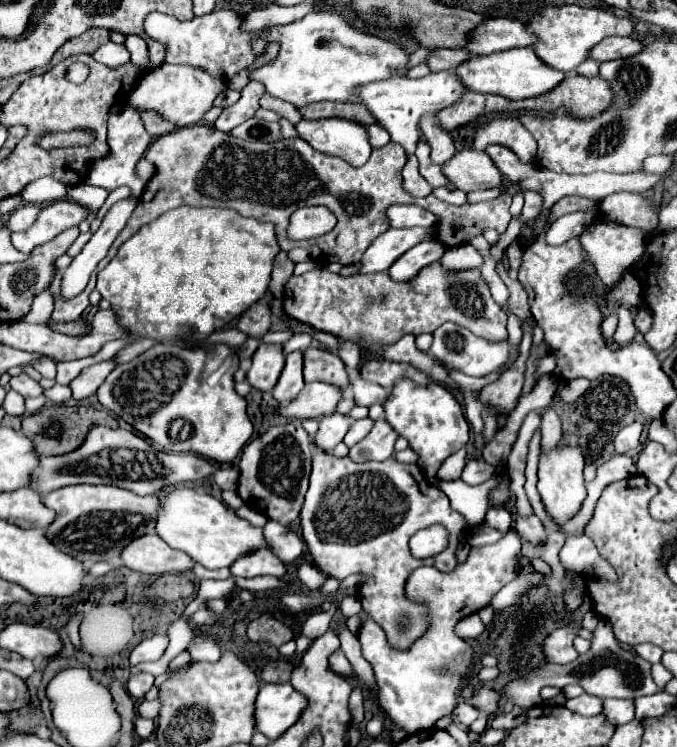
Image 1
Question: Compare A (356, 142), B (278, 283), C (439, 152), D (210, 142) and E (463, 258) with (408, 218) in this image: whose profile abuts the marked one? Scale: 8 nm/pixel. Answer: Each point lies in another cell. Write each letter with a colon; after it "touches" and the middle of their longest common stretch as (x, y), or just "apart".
A: apart
B: apart
C: apart
D: touches (414, 205)
E: apart

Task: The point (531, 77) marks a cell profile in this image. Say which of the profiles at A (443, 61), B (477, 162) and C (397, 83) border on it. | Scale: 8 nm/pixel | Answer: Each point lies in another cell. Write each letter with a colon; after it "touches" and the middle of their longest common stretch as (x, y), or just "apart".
A: touches (460, 63)
B: apart
C: touches (459, 80)

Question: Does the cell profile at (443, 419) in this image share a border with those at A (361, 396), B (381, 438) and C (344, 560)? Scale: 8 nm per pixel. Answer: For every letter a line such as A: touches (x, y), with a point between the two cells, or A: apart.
A: touches (387, 397)
B: touches (392, 425)
C: touches (423, 472)

